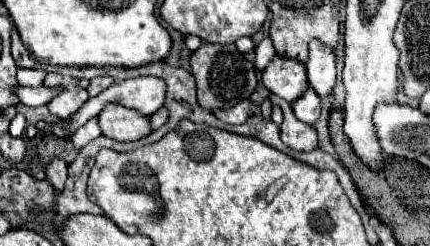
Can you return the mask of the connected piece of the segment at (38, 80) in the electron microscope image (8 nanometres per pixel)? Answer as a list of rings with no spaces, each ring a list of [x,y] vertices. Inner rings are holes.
[[[18,69],[18,83],[24,87],[40,87],[44,85],[46,71],[38,69]]]

